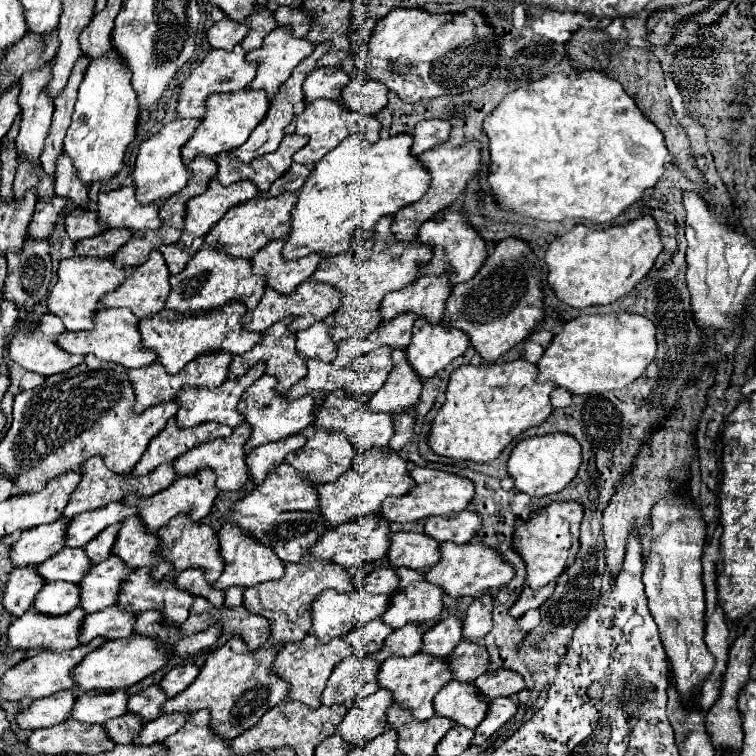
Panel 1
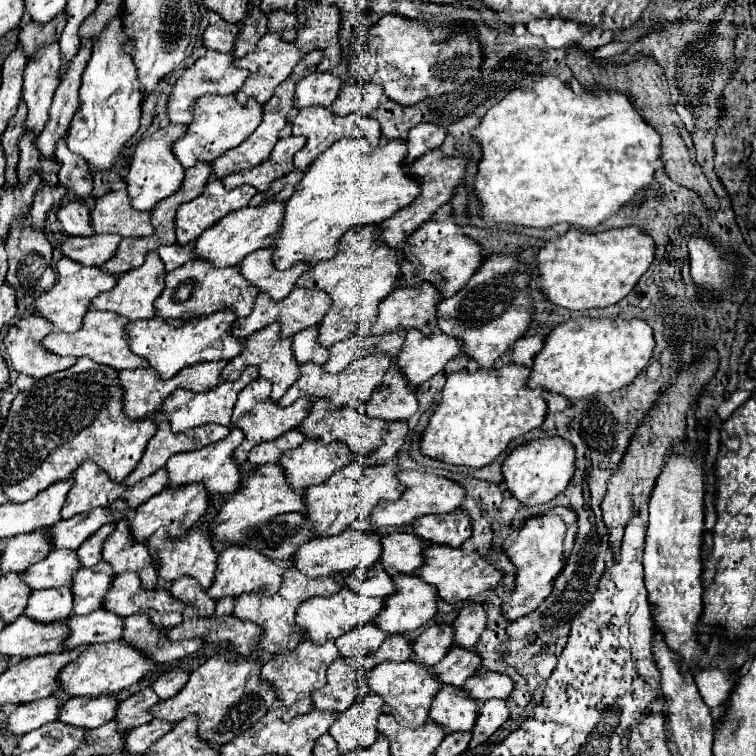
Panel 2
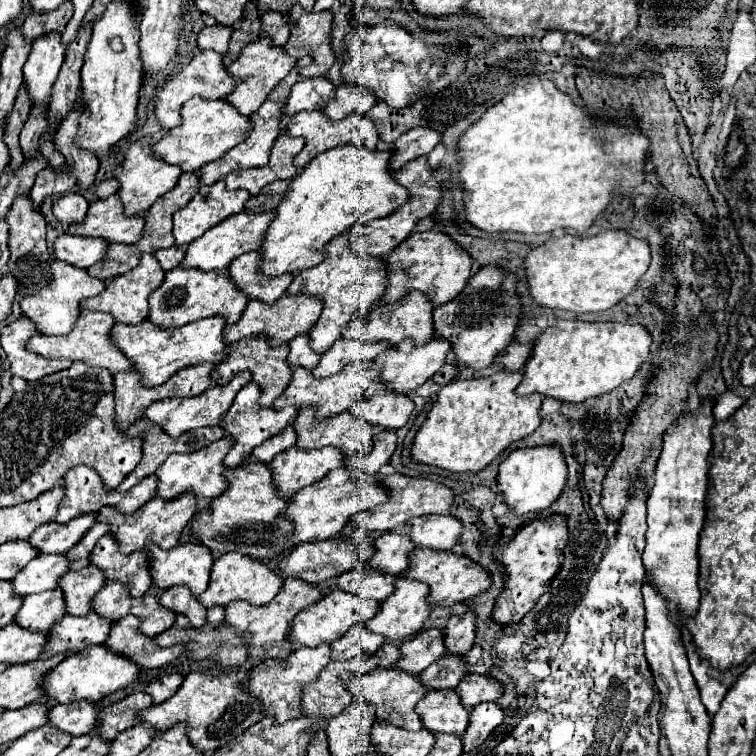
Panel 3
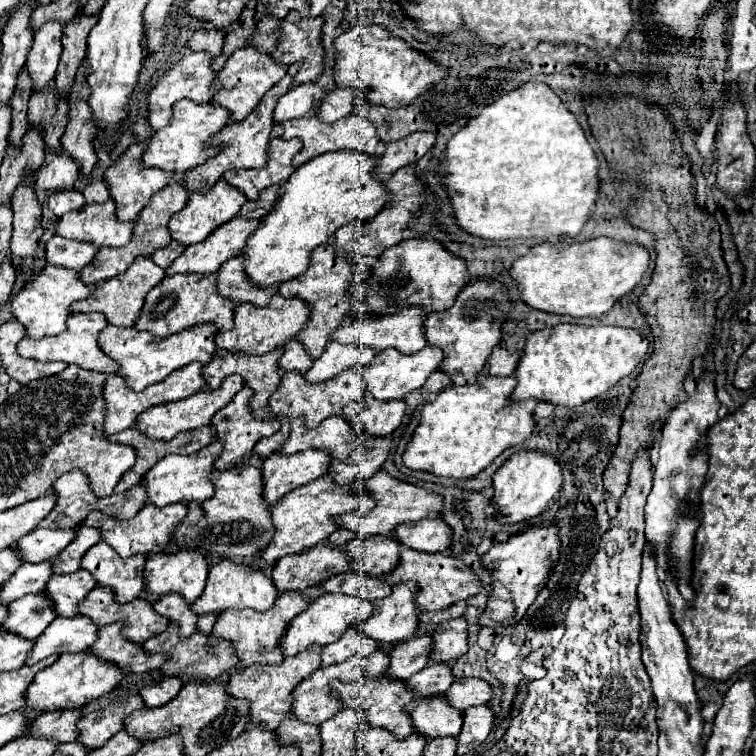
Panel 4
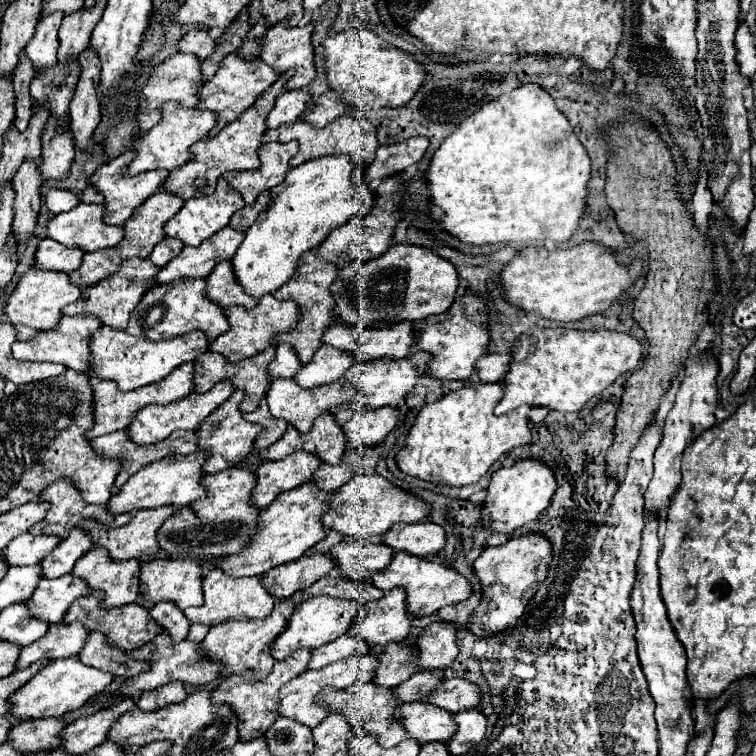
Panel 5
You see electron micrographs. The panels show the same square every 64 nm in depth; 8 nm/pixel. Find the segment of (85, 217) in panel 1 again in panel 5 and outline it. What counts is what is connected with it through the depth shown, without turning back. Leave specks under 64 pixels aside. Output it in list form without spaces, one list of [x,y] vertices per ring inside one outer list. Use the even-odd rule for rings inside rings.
[[[52,188],[48,190],[46,194],[46,206],[52,214],[60,214],[60,212],[68,212],[72,208],[76,208],[80,204],[80,198],[74,194],[74,192],[68,192],[68,190],[58,190],[58,188]]]

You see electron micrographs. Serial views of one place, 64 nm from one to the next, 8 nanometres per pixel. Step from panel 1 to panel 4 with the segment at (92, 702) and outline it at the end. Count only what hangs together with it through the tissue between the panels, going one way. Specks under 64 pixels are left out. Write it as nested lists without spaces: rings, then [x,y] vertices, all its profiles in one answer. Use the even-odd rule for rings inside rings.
[[[68,708],[64,712],[44,712],[36,716],[26,734],[56,738],[58,742],[76,740],[76,720],[80,720],[82,708]]]

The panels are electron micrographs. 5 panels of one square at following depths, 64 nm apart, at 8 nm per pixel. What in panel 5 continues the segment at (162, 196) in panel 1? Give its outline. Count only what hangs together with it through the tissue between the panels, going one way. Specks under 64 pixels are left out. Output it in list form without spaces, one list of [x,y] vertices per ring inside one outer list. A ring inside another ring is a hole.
[[[128,148],[126,152],[122,152],[118,158],[110,160],[108,164],[104,164],[102,168],[98,168],[94,172],[94,176],[90,178],[90,184],[94,184],[106,198],[106,218],[104,222],[106,224],[116,224],[116,226],[122,226],[128,218],[132,218],[132,212],[148,198],[152,196],[154,192],[158,192],[164,184],[164,180],[168,178],[168,172],[166,170],[150,170],[150,172],[142,172],[142,174],[136,174],[132,176],[128,172],[128,164],[134,160],[134,150]]]

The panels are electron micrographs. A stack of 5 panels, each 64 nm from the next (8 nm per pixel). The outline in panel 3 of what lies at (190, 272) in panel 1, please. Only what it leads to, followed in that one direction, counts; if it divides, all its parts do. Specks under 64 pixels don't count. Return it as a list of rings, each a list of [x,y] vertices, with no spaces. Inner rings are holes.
[[[174,268],[166,272],[166,280],[156,292],[152,292],[148,302],[150,302],[150,322],[162,328],[170,328],[170,326],[174,328],[216,314],[224,316],[228,324],[234,324],[240,320],[244,306],[250,302],[250,298],[244,296],[244,292],[236,288],[236,284],[232,284],[226,270],[200,272],[198,268]]]

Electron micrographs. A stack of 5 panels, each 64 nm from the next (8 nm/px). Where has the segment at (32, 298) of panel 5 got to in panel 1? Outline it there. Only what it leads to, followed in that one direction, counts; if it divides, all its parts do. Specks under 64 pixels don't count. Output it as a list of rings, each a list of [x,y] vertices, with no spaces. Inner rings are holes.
[[[90,256],[64,258],[64,260],[60,260],[56,284],[48,296],[48,308],[52,314],[56,314],[64,320],[66,330],[70,330],[70,332],[92,330],[94,328],[92,316],[96,314],[96,310],[102,308],[102,304],[100,304],[102,296],[116,290],[128,278],[128,272],[130,272],[128,268],[114,264],[114,256],[106,256],[106,258],[90,258]]]

